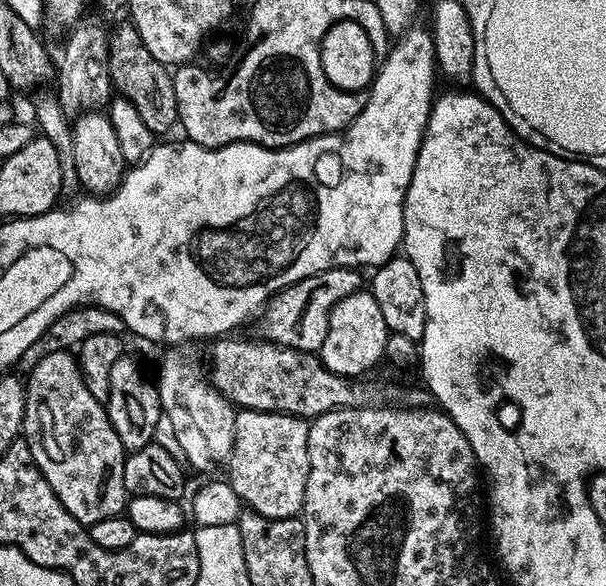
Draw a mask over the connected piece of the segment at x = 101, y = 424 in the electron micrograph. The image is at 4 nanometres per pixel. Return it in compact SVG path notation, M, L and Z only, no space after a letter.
M69 350L50 352L28 371L27 377L24 383L26 405L22 433L38 469L52 491L56 492L68 513L86 528L103 519L121 516L128 500L124 487L124 463L128 453L111 425L105 404L88 389L77 358Z

